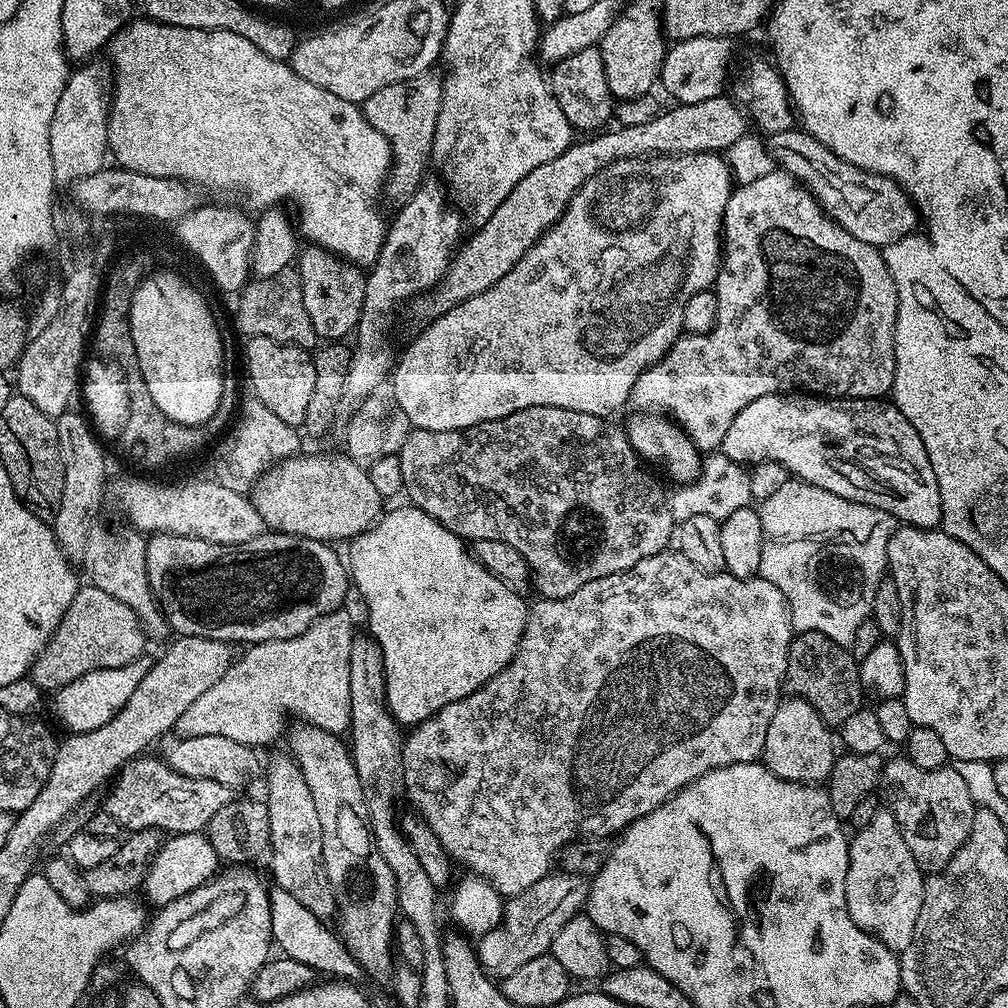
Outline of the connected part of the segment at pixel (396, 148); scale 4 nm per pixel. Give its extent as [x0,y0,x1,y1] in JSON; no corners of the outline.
[362,70,442,206]

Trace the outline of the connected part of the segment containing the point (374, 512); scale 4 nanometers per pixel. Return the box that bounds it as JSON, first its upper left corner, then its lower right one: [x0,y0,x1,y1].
[250,454,382,542]

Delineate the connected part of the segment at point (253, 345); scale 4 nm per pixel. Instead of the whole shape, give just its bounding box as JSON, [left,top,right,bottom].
[244,337,314,425]

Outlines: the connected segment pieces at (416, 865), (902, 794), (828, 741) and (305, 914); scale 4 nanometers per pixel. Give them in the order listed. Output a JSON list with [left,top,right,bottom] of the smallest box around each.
[[348,632,443,955],[882,758,977,873],[762,698,838,785],[269,886,362,982]]

